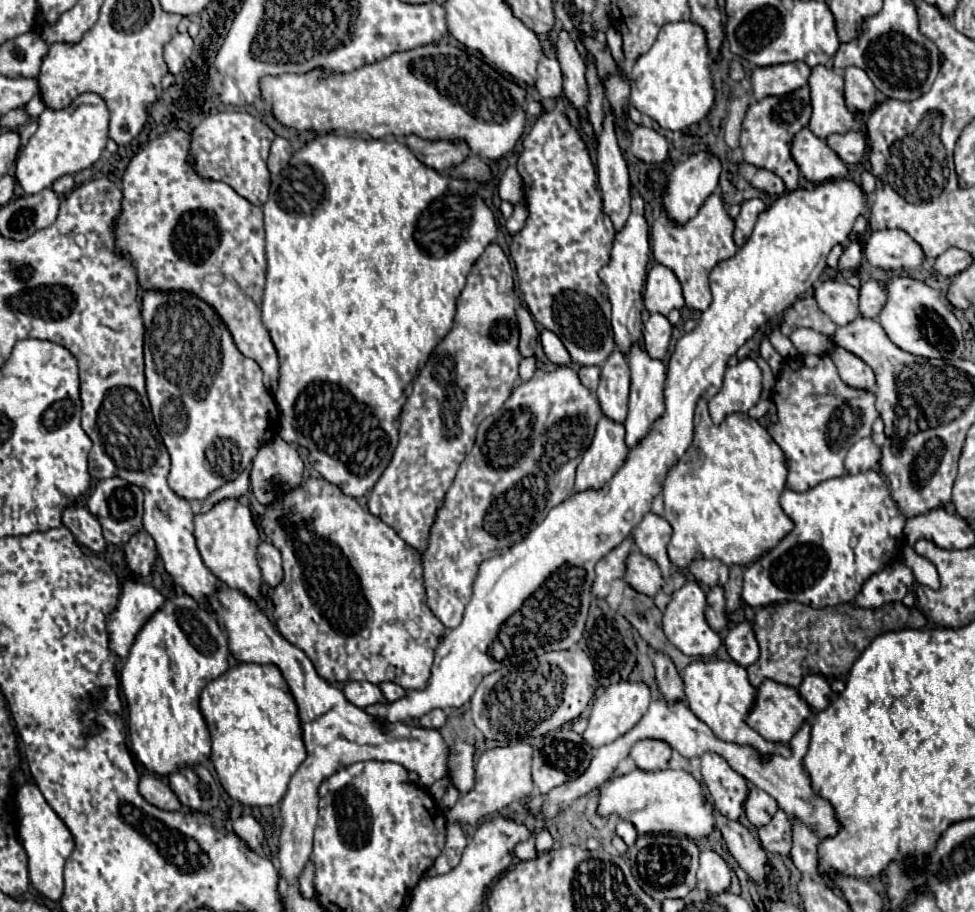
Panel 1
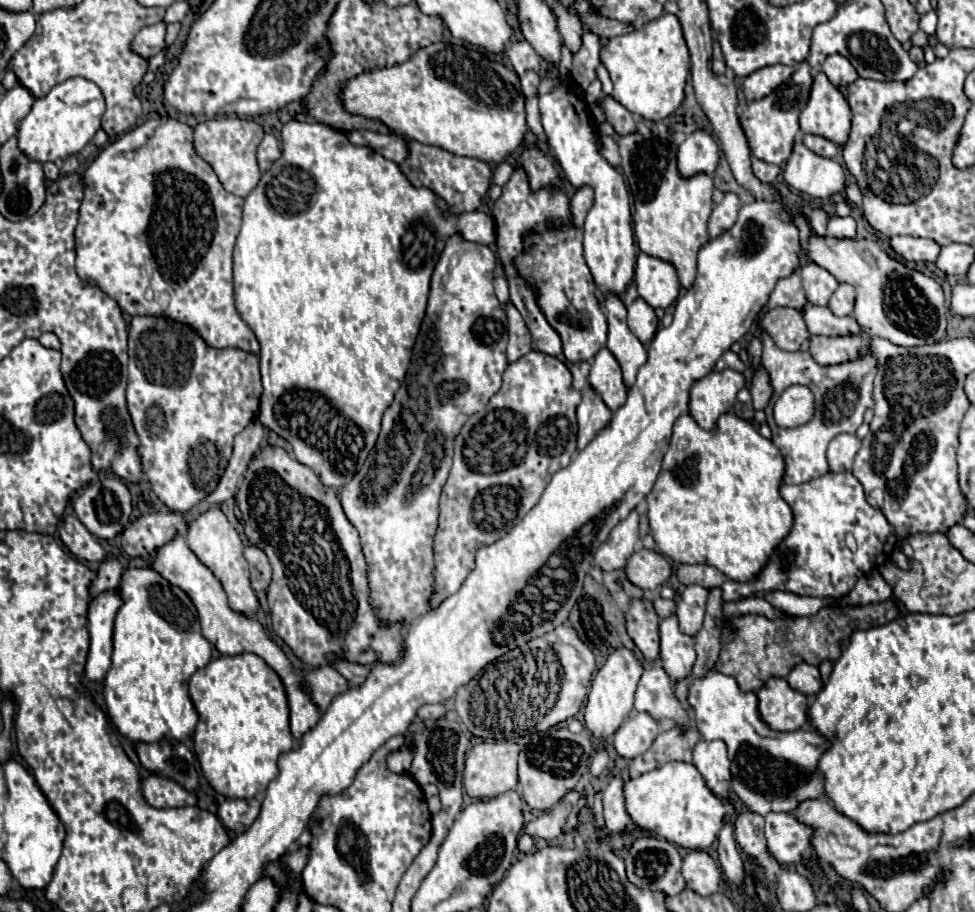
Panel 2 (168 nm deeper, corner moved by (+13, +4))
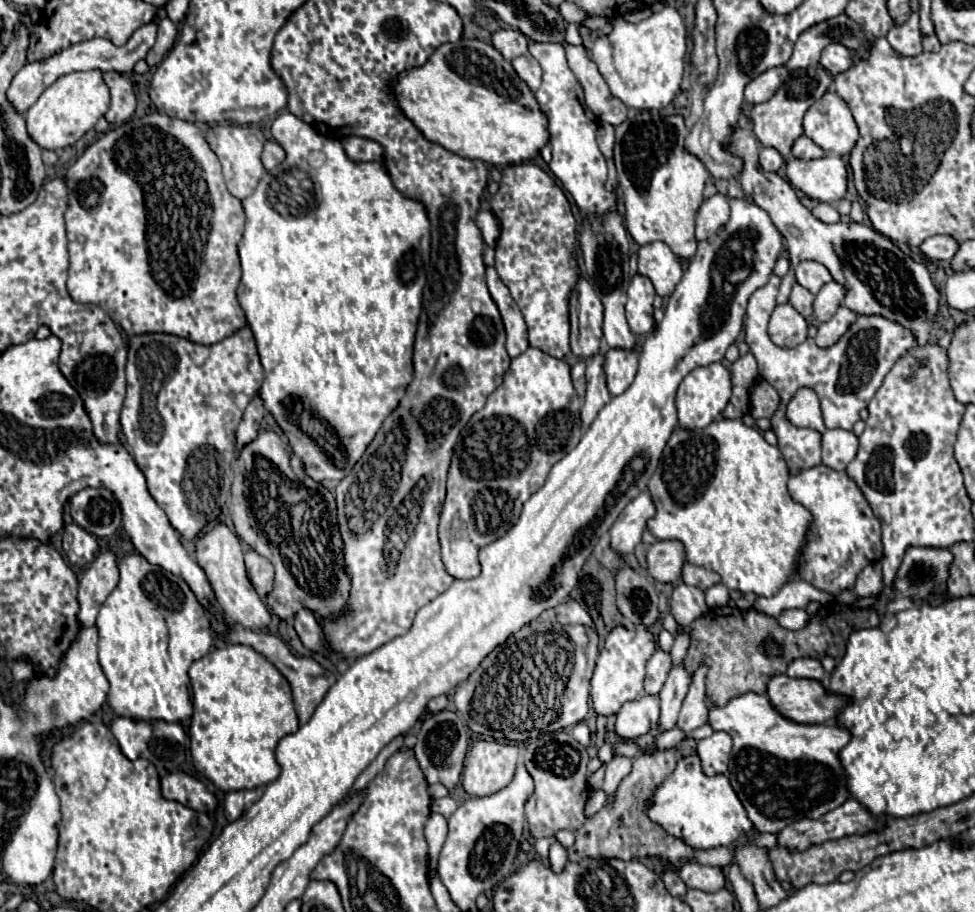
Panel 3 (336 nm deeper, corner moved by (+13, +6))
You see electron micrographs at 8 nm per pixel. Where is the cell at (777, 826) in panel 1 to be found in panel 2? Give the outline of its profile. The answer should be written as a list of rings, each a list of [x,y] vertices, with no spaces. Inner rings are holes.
[[[768,813],[764,833],[768,841],[768,851],[780,865],[800,863],[814,855],[814,829],[800,823],[794,815]]]

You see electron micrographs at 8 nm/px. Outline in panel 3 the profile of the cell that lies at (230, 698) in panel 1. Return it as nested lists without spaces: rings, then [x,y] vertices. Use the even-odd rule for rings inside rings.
[[[226,645],[192,663],[188,672],[194,715],[190,723],[190,753],[198,773],[208,777],[220,791],[244,791],[268,785],[280,775],[274,759],[276,745],[282,737],[298,731],[298,717],[292,705],[292,691],[282,673],[248,645]]]

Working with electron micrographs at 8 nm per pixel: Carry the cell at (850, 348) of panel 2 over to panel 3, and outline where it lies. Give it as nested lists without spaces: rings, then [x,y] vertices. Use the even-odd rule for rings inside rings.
[[[840,307],[830,321],[818,325],[816,345],[818,345],[820,349],[828,349],[828,347],[832,347],[834,343],[838,343],[838,339],[850,329],[850,325],[856,321],[856,317],[858,317],[858,315],[852,313],[850,309]]]

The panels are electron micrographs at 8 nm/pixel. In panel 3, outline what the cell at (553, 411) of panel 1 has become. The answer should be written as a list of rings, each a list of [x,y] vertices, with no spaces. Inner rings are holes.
[[[528,347],[522,355],[512,359],[504,383],[488,397],[484,409],[472,415],[452,455],[446,499],[440,515],[440,545],[444,567],[454,579],[474,579],[480,575],[478,549],[500,539],[518,521],[522,505],[544,485],[548,469],[578,445],[582,437],[580,407],[582,399],[572,387],[570,365],[566,361],[550,357],[534,347]]]

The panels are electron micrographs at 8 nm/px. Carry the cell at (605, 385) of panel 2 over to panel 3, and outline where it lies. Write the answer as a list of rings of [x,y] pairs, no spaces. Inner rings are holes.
[[[608,349],[604,353],[604,373],[612,397],[628,389],[628,385],[634,381],[636,369],[638,369],[638,351]]]

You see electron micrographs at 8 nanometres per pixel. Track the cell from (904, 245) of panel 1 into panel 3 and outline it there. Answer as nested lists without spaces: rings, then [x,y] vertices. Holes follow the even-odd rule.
[[[934,235],[934,237],[928,237],[922,245],[920,245],[920,251],[932,259],[932,261],[950,261],[954,257],[958,249],[958,241],[952,239],[952,237],[944,237],[944,235]]]

